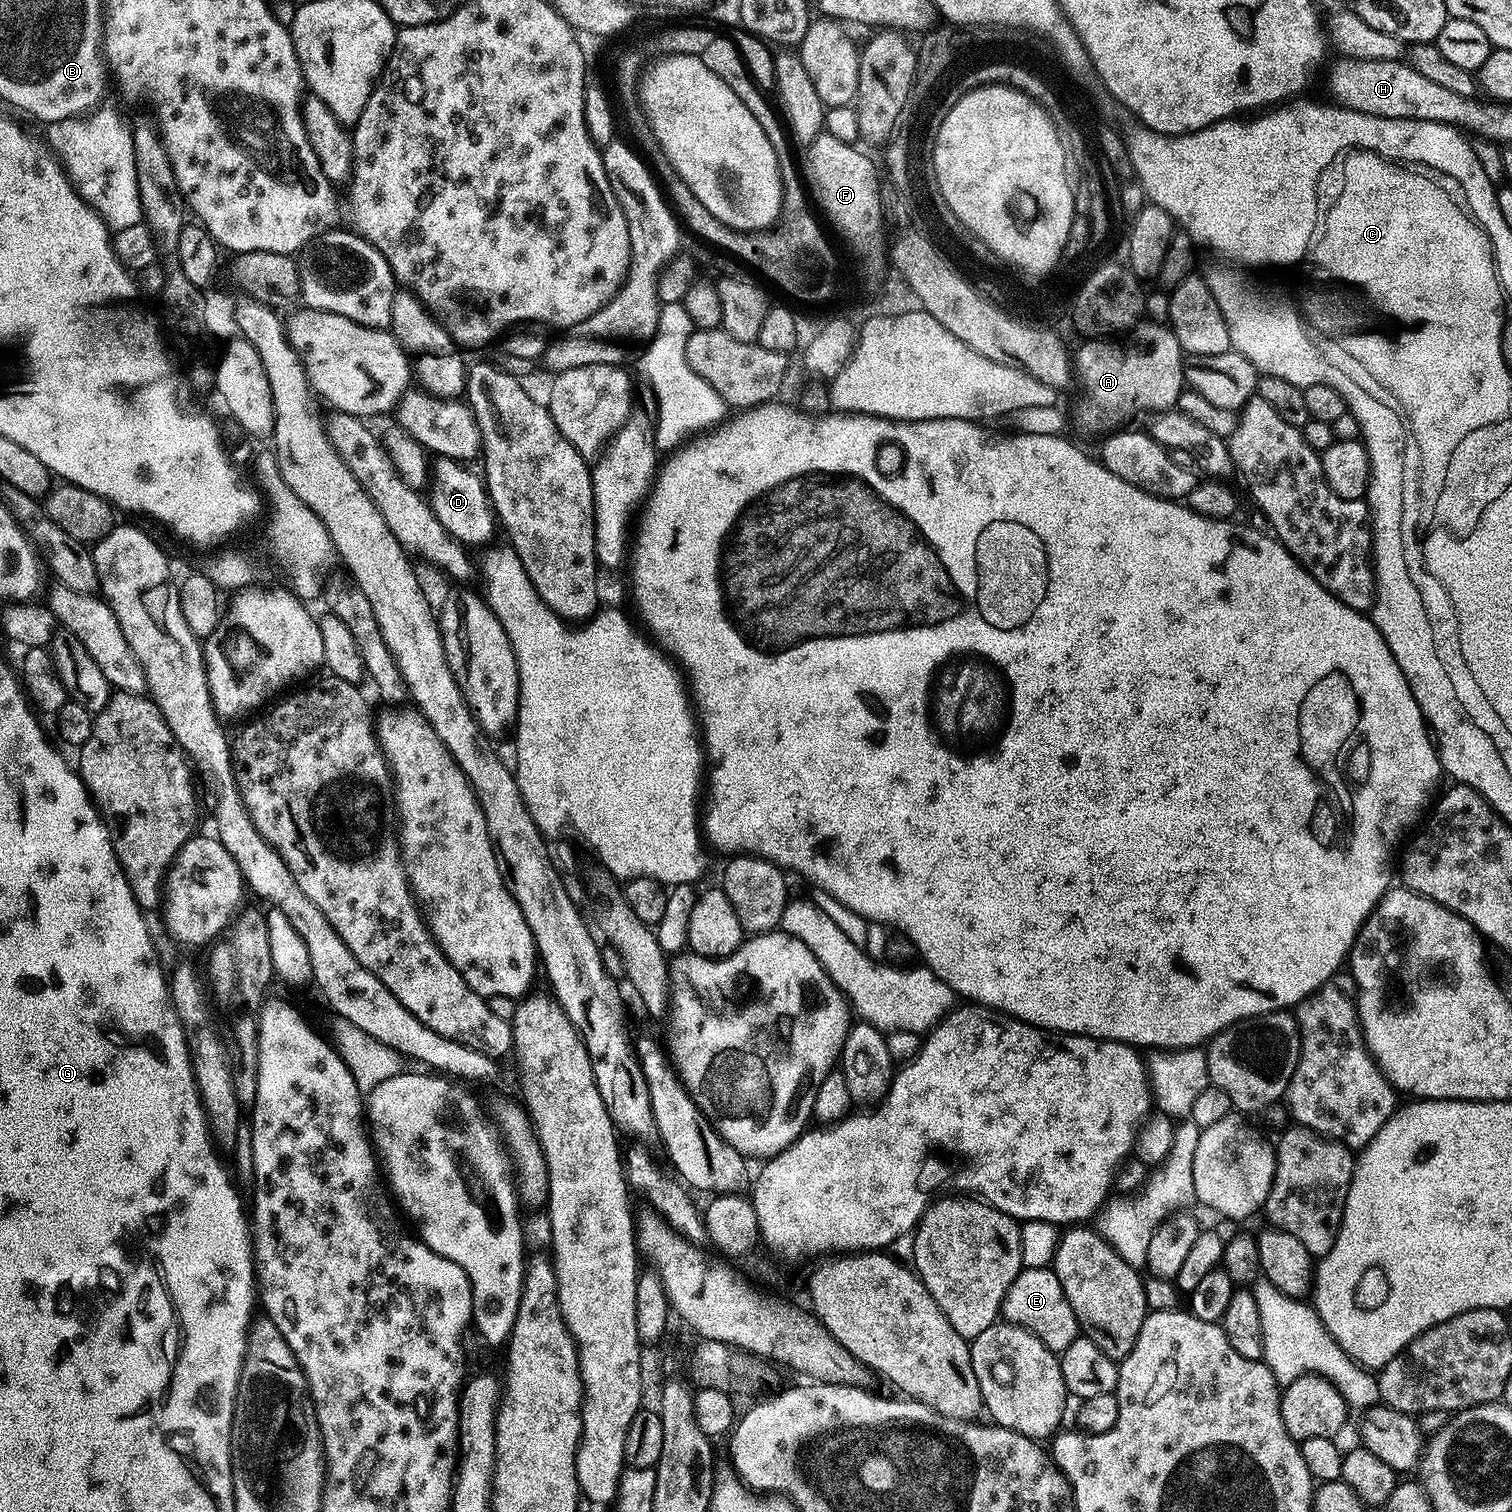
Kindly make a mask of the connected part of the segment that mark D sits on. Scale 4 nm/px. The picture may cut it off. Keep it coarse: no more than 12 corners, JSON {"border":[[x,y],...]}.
{"border":[[436,456],[426,500],[452,539],[484,546],[498,520],[483,479]]}

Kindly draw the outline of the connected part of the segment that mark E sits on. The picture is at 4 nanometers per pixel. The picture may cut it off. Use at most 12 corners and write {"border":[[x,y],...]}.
{"border":[[1051,1267],[1024,1268],[1000,1316],[1051,1352],[1081,1335]]}

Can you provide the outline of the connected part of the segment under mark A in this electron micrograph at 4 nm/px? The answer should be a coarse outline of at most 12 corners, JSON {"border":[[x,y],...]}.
{"border":[[1171,327],[1074,352],[1076,420],[1111,433],[1176,408],[1186,354]]}

